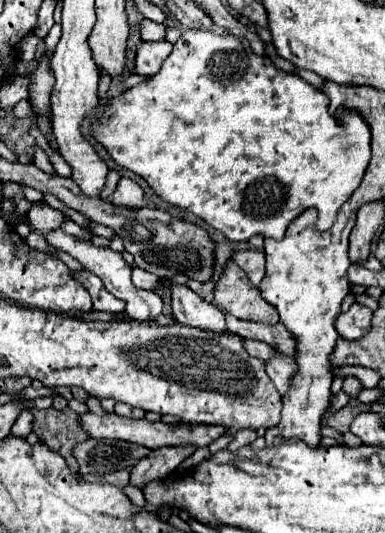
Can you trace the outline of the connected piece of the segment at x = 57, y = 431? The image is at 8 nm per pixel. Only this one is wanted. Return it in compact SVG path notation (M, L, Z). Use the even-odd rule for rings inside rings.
M69 407L59 411L59 409L31 409L35 415L33 431L41 439L41 443L49 445L55 451L61 451L61 455L67 459L69 467L77 471L77 461L73 459L71 451L75 445L83 443L87 435L79 427L77 413L71 411Z

